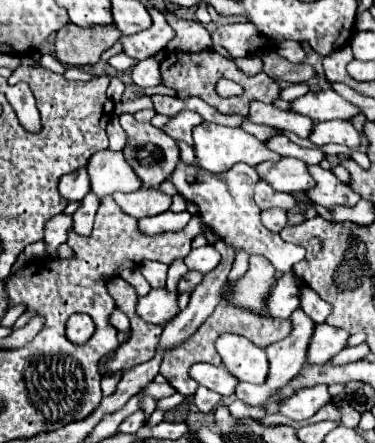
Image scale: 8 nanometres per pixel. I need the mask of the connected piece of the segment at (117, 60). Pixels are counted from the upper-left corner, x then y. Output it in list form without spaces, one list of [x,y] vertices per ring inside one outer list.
[[[120,52],[120,54],[112,56],[112,58],[108,60],[108,64],[114,66],[118,72],[126,72],[126,70],[130,70],[130,68],[136,64],[136,58],[128,58],[124,52]]]

